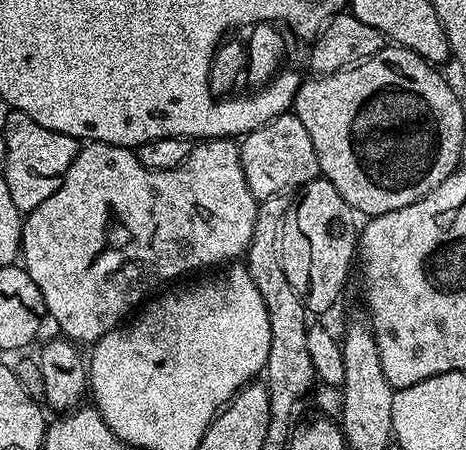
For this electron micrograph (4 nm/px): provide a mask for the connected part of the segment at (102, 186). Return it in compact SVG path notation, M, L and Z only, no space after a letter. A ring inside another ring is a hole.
M232 138L207 139L198 142L192 153L178 167L170 171L147 169L128 147L116 147L110 143L89 141L78 150L75 161L71 161L71 169L67 169L67 173L63 177L63 185L59 185L59 189L55 189L55 193L51 197L47 197L47 201L43 201L43 205L39 205L34 211L28 212L24 216L21 224L20 258L23 260L25 272L31 277L31 281L35 281L35 285L39 285L39 293L43 293L48 318L55 320L60 334L78 345L92 345L102 339L112 327L118 326L130 312L140 308L154 292L177 281L172 281L172 279L177 279L180 275L187 274L188 271L201 271L204 267L213 266L216 268L218 265L240 260L246 254L252 239L258 204L259 200L251 193L251 189L243 177L240 146Z

